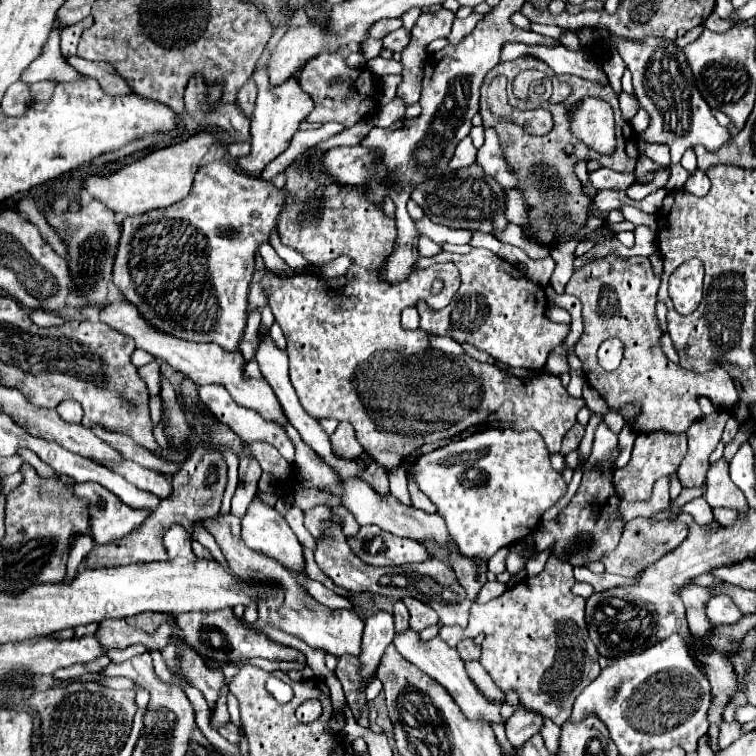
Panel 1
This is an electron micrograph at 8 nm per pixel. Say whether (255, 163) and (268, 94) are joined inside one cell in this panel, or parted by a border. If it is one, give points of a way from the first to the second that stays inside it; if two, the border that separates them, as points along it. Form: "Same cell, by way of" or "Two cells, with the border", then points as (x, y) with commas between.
Same cell, by way of (255, 158)

